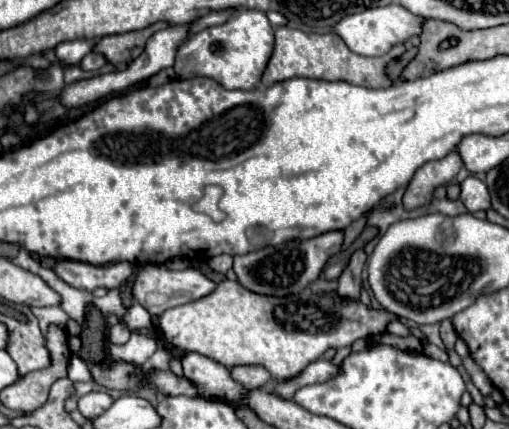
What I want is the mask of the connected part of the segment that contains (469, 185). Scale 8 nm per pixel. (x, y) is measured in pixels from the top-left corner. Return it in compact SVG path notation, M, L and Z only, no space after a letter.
M468 177L460 183L462 187L462 193L460 193L460 199L462 203L466 205L466 209L470 213L474 211L488 211L492 205L490 205L490 195L488 195L488 187L484 181L476 179L476 177Z

